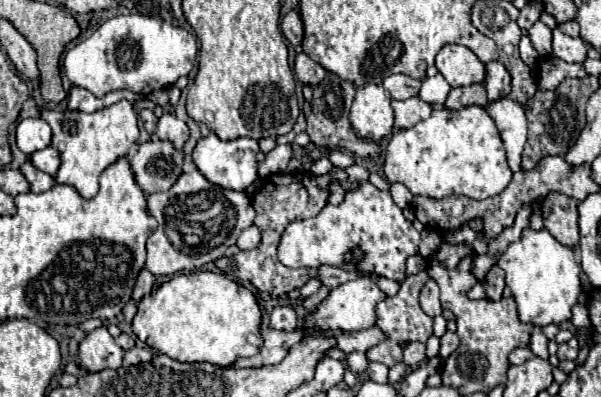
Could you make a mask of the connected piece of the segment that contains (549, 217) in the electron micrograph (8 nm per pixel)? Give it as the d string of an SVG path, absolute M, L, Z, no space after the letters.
M552 191L548 197L542 201L542 217L544 217L544 227L562 243L568 247L576 247L580 233L578 233L578 201Z

